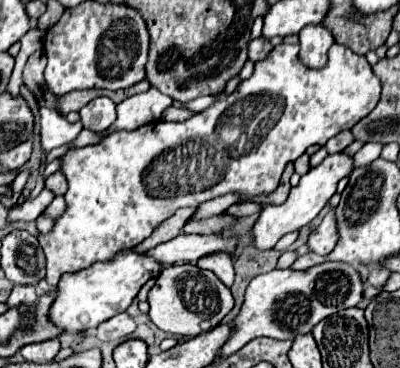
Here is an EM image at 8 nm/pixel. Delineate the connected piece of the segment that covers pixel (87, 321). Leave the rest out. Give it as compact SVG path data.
M124 250L116 254L116 258L112 258L110 262L98 262L80 272L66 274L58 282L56 300L54 306L50 306L48 318L62 332L80 334L86 330L94 330L100 322L126 310L132 304L138 290L144 286L144 282L152 276L158 276L160 270L162 268L156 260L146 258L134 250Z

